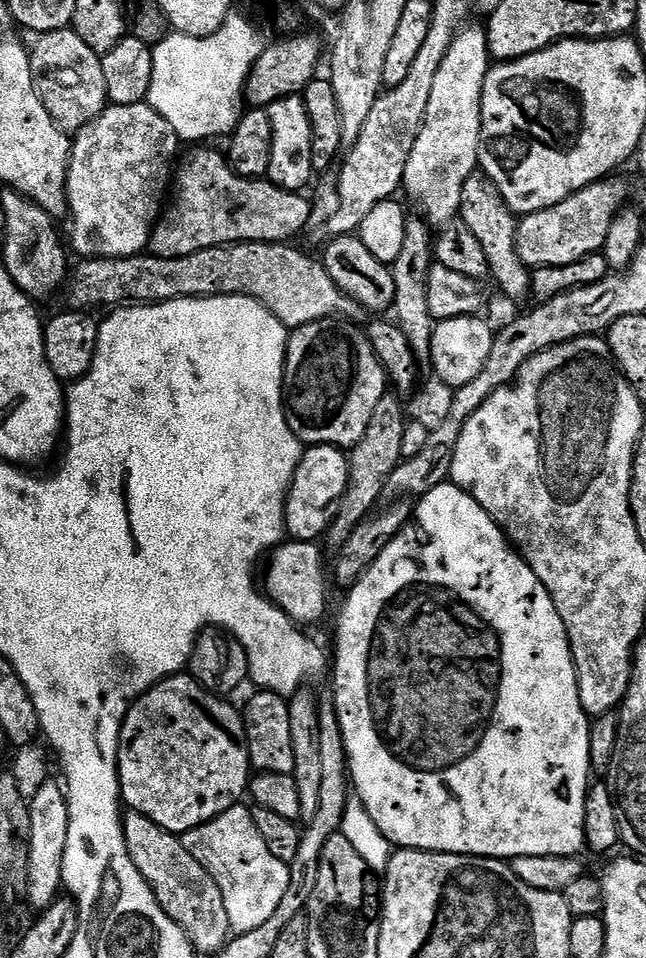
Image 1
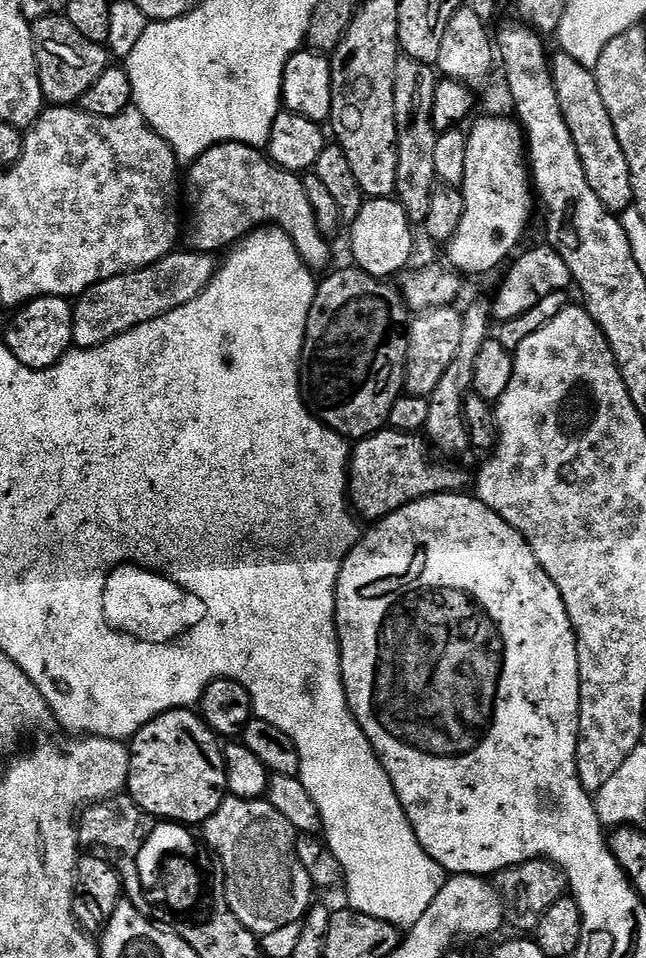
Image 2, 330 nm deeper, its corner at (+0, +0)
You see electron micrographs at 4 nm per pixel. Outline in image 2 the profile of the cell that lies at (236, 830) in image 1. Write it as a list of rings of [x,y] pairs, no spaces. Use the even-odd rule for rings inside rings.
[[[229,795],[222,802],[222,806],[218,806],[218,810],[214,810],[214,814],[211,818],[204,821],[202,831],[204,831],[205,838],[208,839],[209,846],[216,851],[216,856],[220,859],[221,866],[224,867],[224,896],[228,899],[228,904],[226,904],[227,911],[236,915],[238,922],[240,922],[242,926],[249,928],[257,937],[261,938],[273,933],[274,930],[281,929],[282,926],[290,926],[291,923],[303,921],[304,917],[308,915],[308,909],[311,908],[314,903],[314,897],[312,897],[314,882],[310,878],[306,866],[302,866],[302,862],[296,853],[296,845],[298,843],[297,829],[292,828],[290,822],[286,822],[286,818],[282,818],[282,814],[278,814],[278,810],[274,810],[274,806],[268,804],[267,799],[243,800],[237,796]]]

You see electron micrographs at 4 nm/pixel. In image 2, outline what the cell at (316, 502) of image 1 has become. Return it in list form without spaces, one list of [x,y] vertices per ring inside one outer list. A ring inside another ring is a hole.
[[[395,430],[376,432],[365,440],[355,441],[351,449],[348,465],[351,507],[361,521],[375,522],[384,520],[391,512],[413,504],[423,496],[439,496],[442,492],[459,493],[467,480],[469,483],[470,476],[452,464],[455,463],[437,458],[423,435]]]

